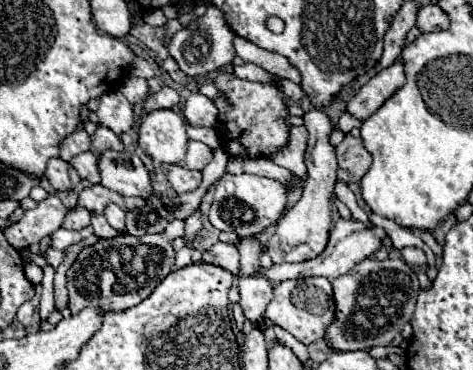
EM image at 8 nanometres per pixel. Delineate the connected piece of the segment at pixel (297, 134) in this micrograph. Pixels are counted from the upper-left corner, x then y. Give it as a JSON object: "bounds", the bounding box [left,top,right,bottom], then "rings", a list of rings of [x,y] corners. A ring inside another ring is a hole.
{"bounds":[273,126,307,178],"rings":[[[291,126],[289,140],[285,146],[277,148],[277,152],[273,154],[273,162],[287,168],[289,172],[305,178],[305,174],[307,174],[305,148],[307,148],[307,128],[305,126]]]}

